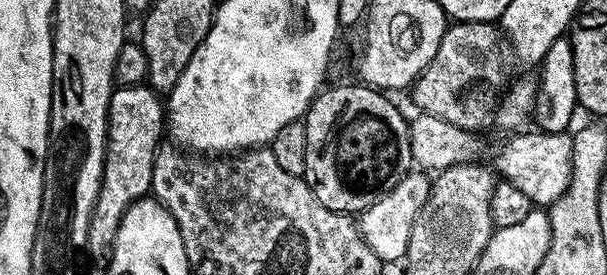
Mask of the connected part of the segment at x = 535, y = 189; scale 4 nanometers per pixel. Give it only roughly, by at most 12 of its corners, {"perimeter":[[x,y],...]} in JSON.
{"perimeter":[[511,134],[496,171],[531,204],[555,203],[574,168],[572,138]]}

